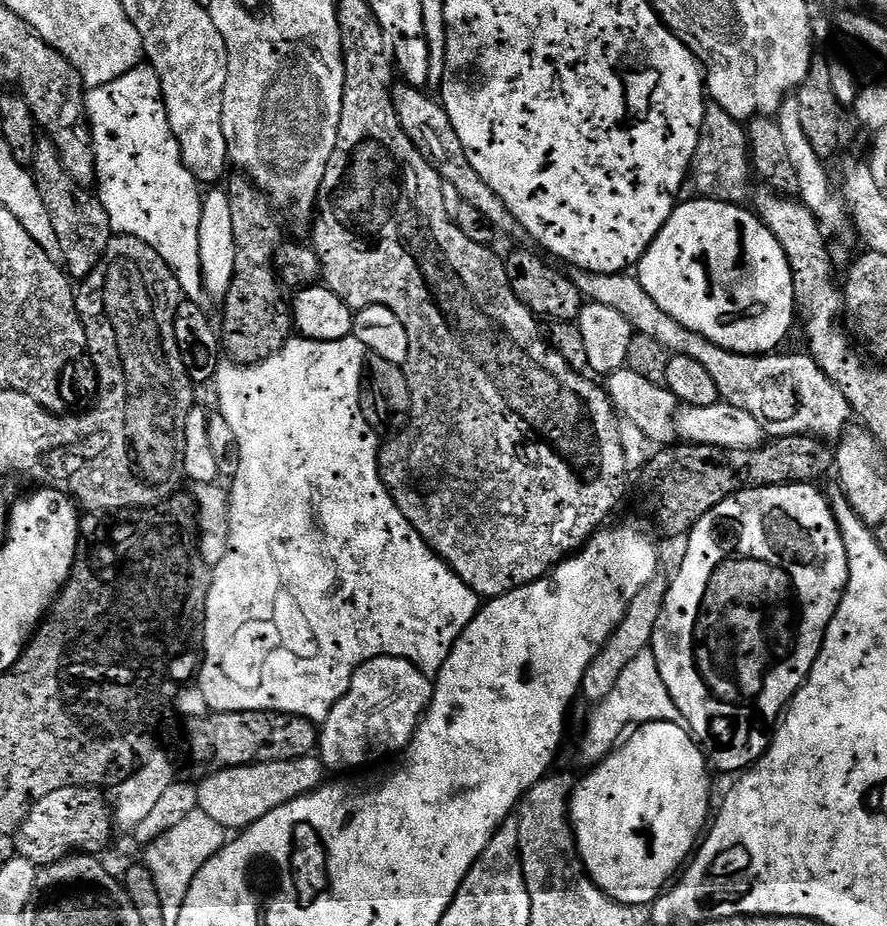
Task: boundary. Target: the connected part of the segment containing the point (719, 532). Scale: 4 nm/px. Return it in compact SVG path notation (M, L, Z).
M779 484L778 486L770 486L769 488L744 488L740 492L735 492L730 498L726 498L722 502L718 502L718 506L714 506L693 528L687 533L686 541L688 545L684 548L684 557L680 560L680 569L676 572L676 577L668 580L668 593L664 599L662 606L662 614L658 614L658 626L654 626L654 634L652 635L652 643L650 651L652 657L658 662L658 670L662 674L662 680L666 682L666 690L670 690L670 698L674 698L674 702L678 706L678 710L684 716L684 724L690 729L693 737L698 741L709 765L713 769L716 768L720 772L733 772L739 774L752 767L757 760L763 756L770 743L770 733L773 731L774 725L781 719L782 713L791 704L796 691L807 680L810 670L814 666L814 662L820 653L820 647L824 645L824 635L830 626L830 622L836 613L836 607L839 606L840 600L844 597L844 588L848 585L848 555L844 549L844 539L838 530L838 522L832 513L832 507L828 505L828 497L823 491L820 492L819 487L812 484Z

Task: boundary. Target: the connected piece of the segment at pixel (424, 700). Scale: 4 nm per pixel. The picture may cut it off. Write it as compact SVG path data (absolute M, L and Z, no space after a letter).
M379 656L366 662L352 676L346 694L330 710L318 732L318 759L332 774L348 774L351 768L360 768L371 760L380 760L383 756L403 753L416 735L422 717L432 703L434 684L424 673L419 672L408 660L397 656Z

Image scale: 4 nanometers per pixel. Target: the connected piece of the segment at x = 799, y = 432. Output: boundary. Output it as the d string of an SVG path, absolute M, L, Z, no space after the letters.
M576 270L571 277L585 301L618 310L618 314L630 322L633 330L646 334L646 338L654 338L654 342L662 342L671 355L694 358L694 362L706 366L706 370L710 370L710 378L714 378L718 385L721 401L746 410L746 414L754 414L769 437L815 436L825 442L836 442L849 427L848 419L854 416L852 407L846 402L842 390L838 390L838 386L826 378L811 355L743 356L726 350L710 342L710 338L702 338L702 334L686 330L682 322L674 322L674 318L670 318L670 314L666 314L666 310L658 307L654 298L642 290L639 279L628 272L596 274Z

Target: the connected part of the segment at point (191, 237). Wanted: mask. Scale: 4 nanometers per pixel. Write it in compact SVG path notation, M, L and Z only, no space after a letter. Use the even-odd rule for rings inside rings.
M141 62L120 78L114 78L104 86L87 89L84 110L94 146L98 195L110 218L113 233L133 236L150 245L178 278L181 293L187 299L199 301L205 295L199 257L199 222L204 204L202 184L180 157L179 142L167 120L159 74L147 63Z

